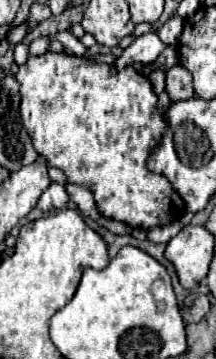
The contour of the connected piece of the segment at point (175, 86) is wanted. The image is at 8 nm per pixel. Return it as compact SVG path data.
M182 66L170 68L166 72L166 92L168 92L172 102L192 98L194 96L194 88L192 88L190 72L186 68L182 68Z

